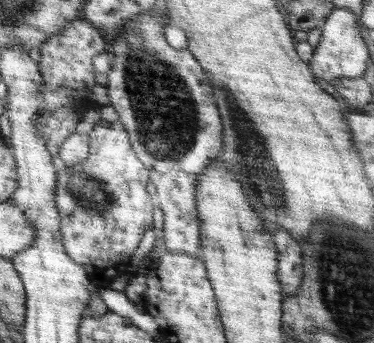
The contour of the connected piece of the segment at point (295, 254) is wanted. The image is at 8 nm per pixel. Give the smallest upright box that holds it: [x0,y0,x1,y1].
[275,230,305,298]

